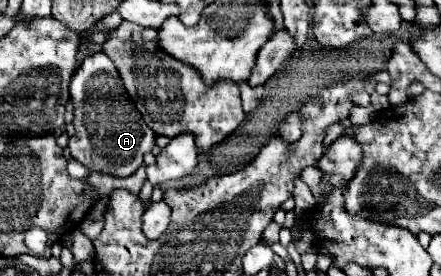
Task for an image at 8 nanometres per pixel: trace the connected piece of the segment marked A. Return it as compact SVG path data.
M103 52L87 56L73 74L69 92L75 104L75 134L69 138L73 158L95 172L119 178L131 176L143 164L143 156L155 146L155 132L133 108L121 76L109 56Z

